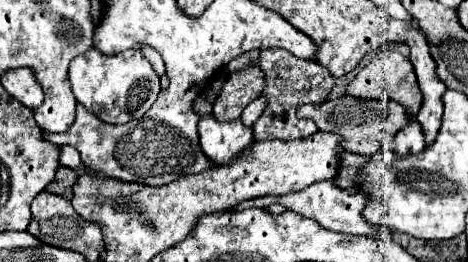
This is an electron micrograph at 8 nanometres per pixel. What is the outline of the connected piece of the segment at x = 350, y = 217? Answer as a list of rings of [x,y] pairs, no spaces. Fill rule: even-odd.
[[[320,181],[314,183],[302,191],[296,193],[286,193],[286,195],[264,195],[264,197],[254,197],[248,201],[242,201],[240,205],[236,205],[236,211],[248,209],[248,207],[260,207],[266,209],[272,203],[280,203],[284,205],[288,211],[294,211],[306,219],[314,219],[316,223],[320,223],[324,229],[336,231],[336,233],[348,233],[348,235],[366,235],[366,237],[378,237],[380,229],[378,225],[372,225],[368,221],[364,221],[364,205],[368,205],[368,197],[364,197],[364,193],[352,193],[348,189],[340,189],[336,187],[332,181]]]

